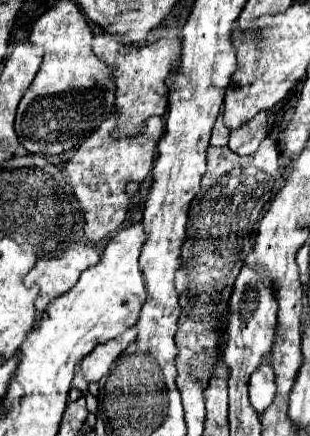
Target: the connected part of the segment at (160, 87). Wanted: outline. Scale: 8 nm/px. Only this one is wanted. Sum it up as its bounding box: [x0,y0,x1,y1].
[93,18,181,138]

